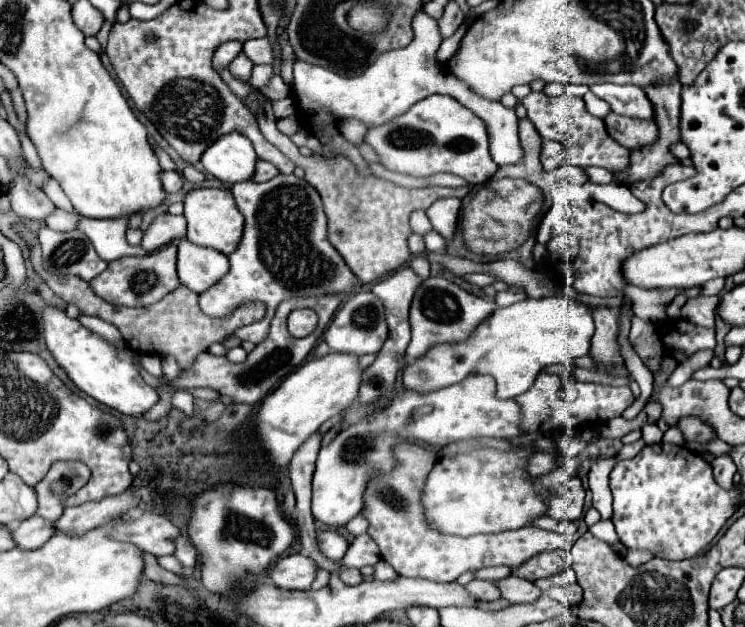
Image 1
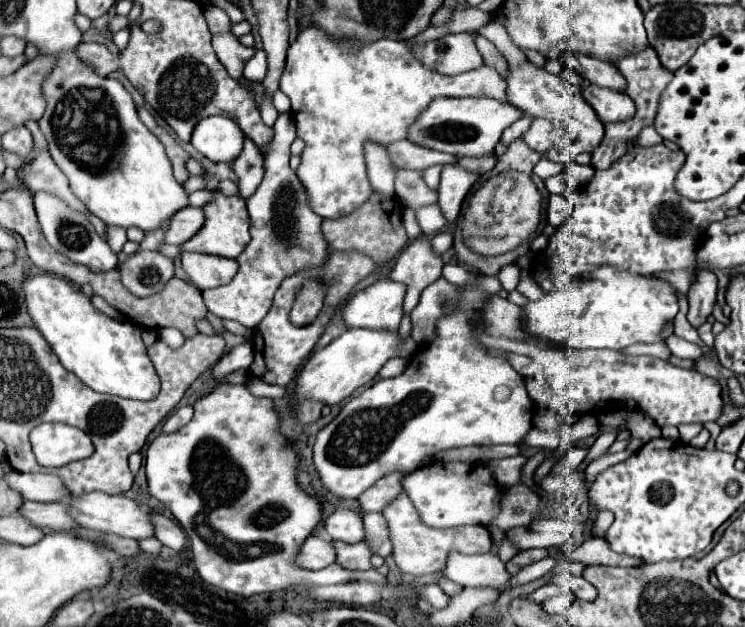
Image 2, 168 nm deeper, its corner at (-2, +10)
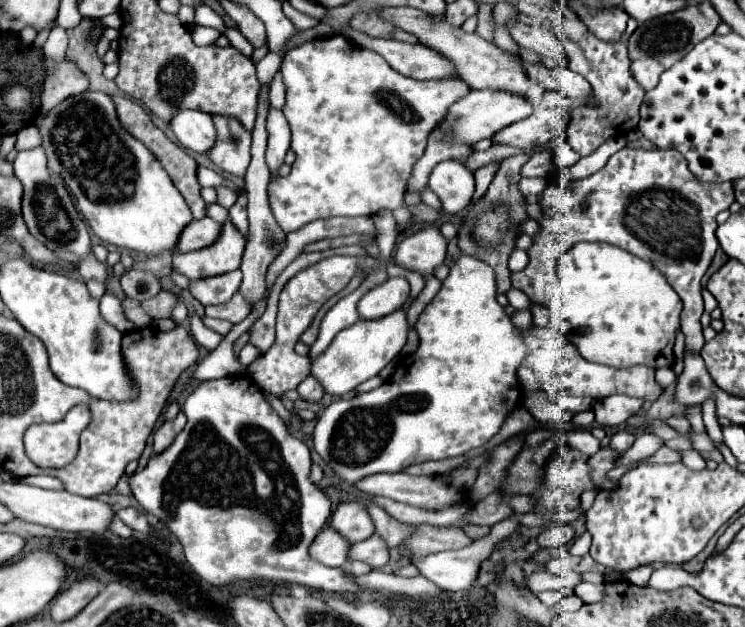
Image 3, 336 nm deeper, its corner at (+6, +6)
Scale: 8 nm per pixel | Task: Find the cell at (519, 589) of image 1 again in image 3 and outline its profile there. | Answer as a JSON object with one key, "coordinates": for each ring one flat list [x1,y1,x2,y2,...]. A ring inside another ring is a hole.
{"coordinates":[[505,519,505,521,497,523,497,525,493,525,491,533,489,533,487,537,479,539,479,541,473,541,471,545,467,545,467,547,463,547,463,549,455,549,455,551,429,553,429,555,425,555,425,557,421,557,421,559,415,559,413,565,419,569,419,573,421,573,425,579,433,581,437,587,441,587,441,589,445,589,445,591,463,591,463,589,469,589,469,587,475,583,475,579,477,579,477,569,479,569,479,565,491,555,493,547,495,547,499,541,503,541,505,537,509,537,509,535,517,529,517,525,519,525,519,523,515,523,513,519]]}

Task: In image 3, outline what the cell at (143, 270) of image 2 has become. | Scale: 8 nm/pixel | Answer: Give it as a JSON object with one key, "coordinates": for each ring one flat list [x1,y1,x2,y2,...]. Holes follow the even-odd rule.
{"coordinates":[[129,269,123,277,121,277,121,289,127,297,137,299,137,301,147,301,151,297,155,297,161,291,161,283,155,275,151,275,149,271,141,271,141,269]]}

